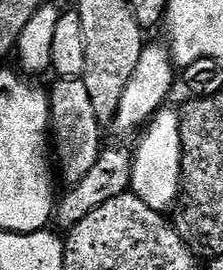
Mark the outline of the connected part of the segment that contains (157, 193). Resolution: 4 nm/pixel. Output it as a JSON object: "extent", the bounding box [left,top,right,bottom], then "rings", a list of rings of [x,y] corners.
{"extent":[131,107,181,210],"rings":[[[173,107],[158,109],[144,126],[141,135],[137,150],[132,150],[131,153],[132,196],[149,209],[172,210],[181,191],[181,118],[178,110]]]}

